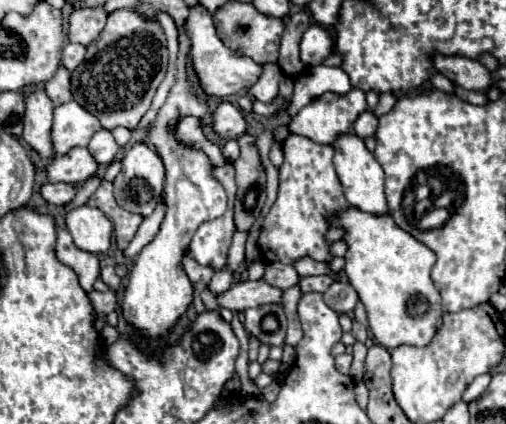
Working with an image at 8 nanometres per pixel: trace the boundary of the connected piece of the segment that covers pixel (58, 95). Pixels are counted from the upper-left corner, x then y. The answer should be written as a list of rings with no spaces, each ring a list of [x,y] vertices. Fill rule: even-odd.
[[[60,66],[58,72],[54,74],[54,78],[46,82],[44,90],[46,90],[46,94],[48,94],[48,98],[52,100],[54,106],[72,100],[72,92],[70,92],[70,76],[68,76],[68,72],[66,72],[64,66]]]

